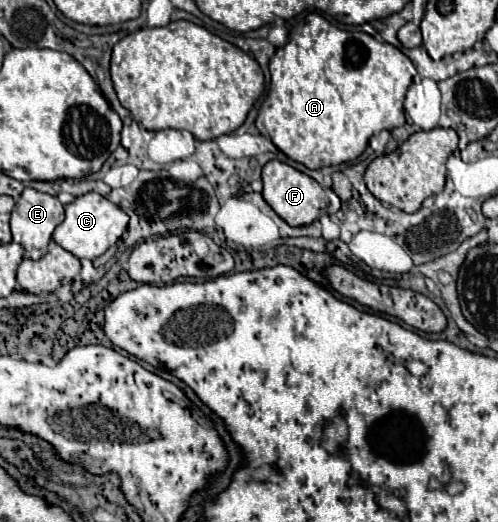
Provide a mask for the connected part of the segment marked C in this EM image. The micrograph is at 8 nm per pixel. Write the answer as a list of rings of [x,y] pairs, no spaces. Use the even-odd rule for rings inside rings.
[[[88,192],[84,196],[78,196],[72,204],[66,206],[66,218],[54,230],[52,240],[80,260],[82,258],[94,260],[120,240],[126,226],[128,226],[128,214],[122,208],[118,208],[98,192]]]

